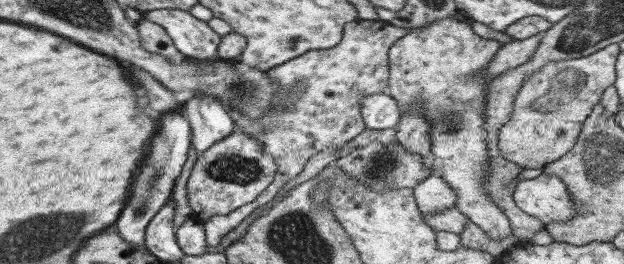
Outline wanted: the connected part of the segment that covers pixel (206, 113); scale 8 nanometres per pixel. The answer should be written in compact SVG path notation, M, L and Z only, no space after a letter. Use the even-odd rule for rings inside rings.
M193 95L184 102L184 111L196 159L215 141L221 141L236 131L234 121L217 97Z

